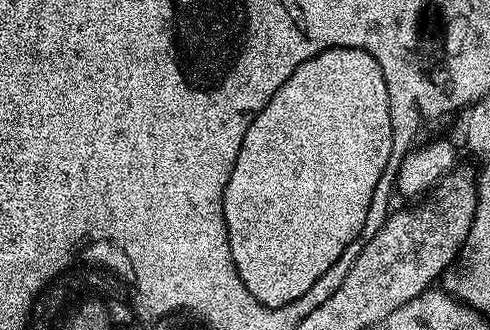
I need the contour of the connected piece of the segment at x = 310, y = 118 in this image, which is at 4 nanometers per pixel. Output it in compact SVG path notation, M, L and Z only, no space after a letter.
M327 47L322 53L302 61L298 69L290 73L286 85L282 85L282 89L278 89L278 93L274 93L274 97L270 97L268 104L256 114L250 129L246 129L246 137L242 137L238 161L234 161L230 181L224 190L224 216L237 274L242 277L245 290L248 290L258 302L268 307L288 302L288 299L295 300L296 295L300 296L300 292L305 291L309 283L312 283L312 280L328 267L328 263L340 254L344 243L349 242L358 233L359 227L369 215L367 205L372 187L375 186L376 178L379 178L379 172L383 170L384 159L387 159L389 136L393 132L388 128L389 109L390 97L380 62L361 47Z

